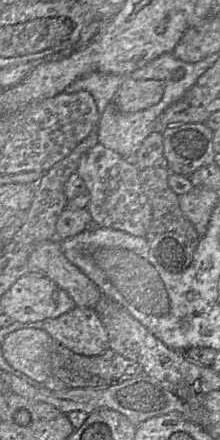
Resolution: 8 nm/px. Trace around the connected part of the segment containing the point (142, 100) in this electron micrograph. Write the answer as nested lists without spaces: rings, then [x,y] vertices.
[[[126,76],[113,98],[113,104],[122,113],[134,113],[160,102],[163,92],[162,81],[134,80]]]

